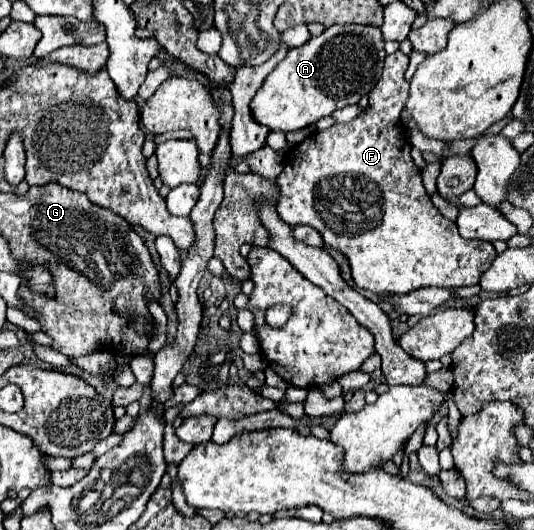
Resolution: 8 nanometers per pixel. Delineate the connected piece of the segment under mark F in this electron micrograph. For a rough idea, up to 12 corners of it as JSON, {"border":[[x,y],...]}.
{"border":[[368,108],[292,146],[278,214],[358,288],[478,284],[498,252],[432,204],[400,114]]}

